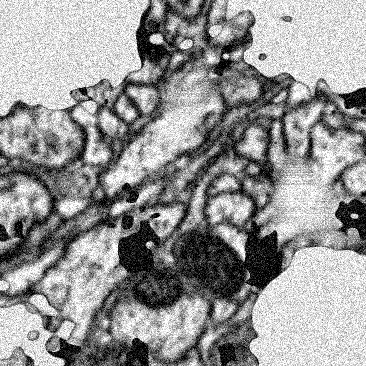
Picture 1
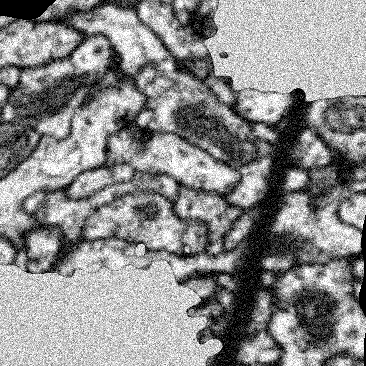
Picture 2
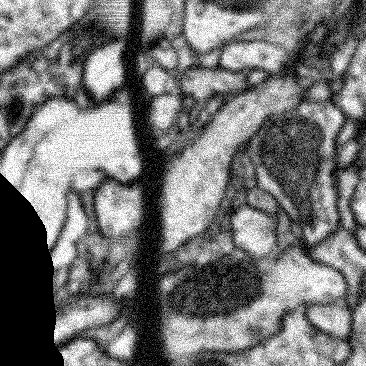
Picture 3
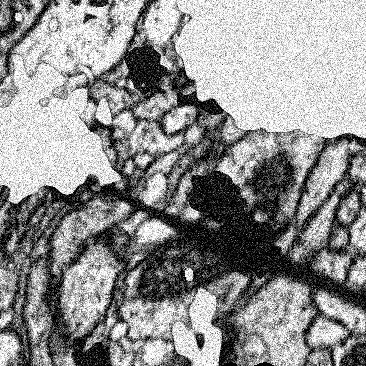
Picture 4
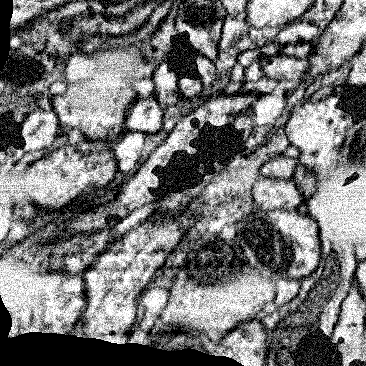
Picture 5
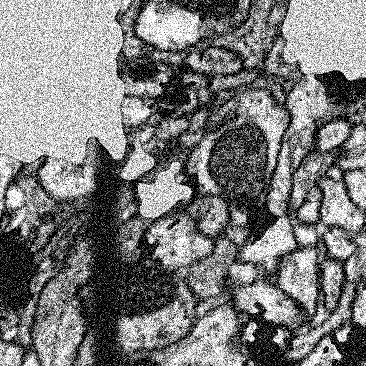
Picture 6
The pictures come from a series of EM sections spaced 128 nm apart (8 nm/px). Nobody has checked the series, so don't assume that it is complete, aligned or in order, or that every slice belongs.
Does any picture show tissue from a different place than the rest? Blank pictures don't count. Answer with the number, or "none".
2

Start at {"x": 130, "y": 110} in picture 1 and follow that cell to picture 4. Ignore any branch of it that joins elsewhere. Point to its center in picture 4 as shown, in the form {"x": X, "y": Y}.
{"x": 176, "y": 121}

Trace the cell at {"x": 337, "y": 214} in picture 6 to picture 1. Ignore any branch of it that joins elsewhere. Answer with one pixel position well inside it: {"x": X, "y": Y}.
{"x": 331, "y": 151}

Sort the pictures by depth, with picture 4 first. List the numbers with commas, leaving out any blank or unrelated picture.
4, 6, 3, 5, 1

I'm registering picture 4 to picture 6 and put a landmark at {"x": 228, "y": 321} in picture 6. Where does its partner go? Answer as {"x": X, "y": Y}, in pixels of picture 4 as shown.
{"x": 286, "y": 297}

